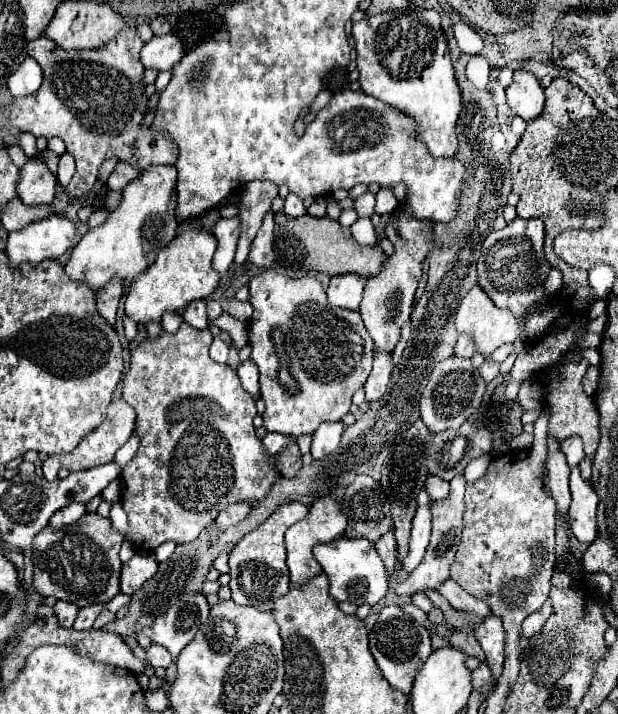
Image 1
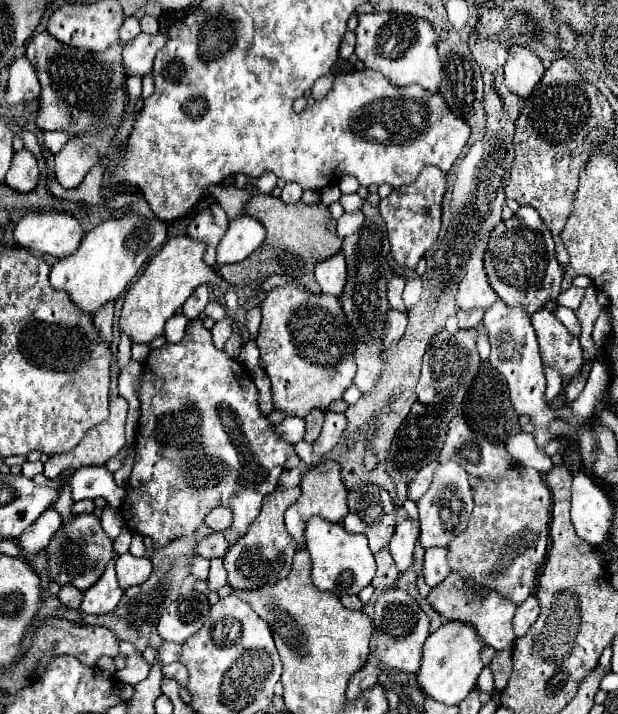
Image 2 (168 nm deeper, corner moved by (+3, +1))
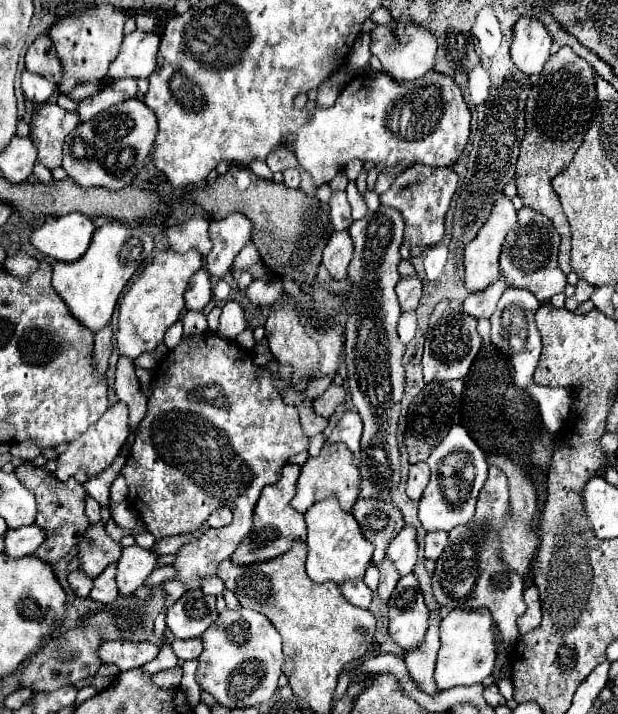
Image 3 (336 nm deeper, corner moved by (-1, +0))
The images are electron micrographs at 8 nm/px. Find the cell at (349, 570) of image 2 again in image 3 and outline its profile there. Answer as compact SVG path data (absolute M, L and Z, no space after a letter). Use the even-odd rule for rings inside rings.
M327 498L317 502L305 512L305 522L307 522L307 546L309 546L307 576L313 582L341 584L365 576L365 570L371 564L373 544L365 540L351 512L343 512L335 498Z

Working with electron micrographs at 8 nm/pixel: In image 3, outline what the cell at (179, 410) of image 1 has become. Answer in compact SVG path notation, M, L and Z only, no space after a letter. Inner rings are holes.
M209 332L189 336L169 350L165 362L157 368L147 416L137 430L131 454L121 470L121 476L129 486L127 502L141 516L155 540L197 532L213 510L223 506L231 508L233 520L229 526L207 528L195 544L187 544L177 552L175 568L179 570L179 580L189 588L199 588L201 580L215 576L219 562L227 560L241 540L250 534L253 510L261 490L277 482L287 460L307 450L307 444L309 438L299 426L299 410L283 404L273 386L273 376L265 368L259 370L249 354L245 360L237 342L223 340Z

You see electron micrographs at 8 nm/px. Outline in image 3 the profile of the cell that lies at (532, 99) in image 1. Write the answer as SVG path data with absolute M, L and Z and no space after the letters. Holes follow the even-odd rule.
M521 18L515 24L511 58L525 76L541 74L545 62L549 60L549 48L551 48L549 32L537 18L533 20Z

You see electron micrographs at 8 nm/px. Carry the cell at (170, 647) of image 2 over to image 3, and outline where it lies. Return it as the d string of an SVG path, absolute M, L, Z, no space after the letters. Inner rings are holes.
M195 638L195 640L175 640L171 644L171 648L173 648L173 652L179 660L195 660L195 658L199 658L203 644L201 644L199 638Z

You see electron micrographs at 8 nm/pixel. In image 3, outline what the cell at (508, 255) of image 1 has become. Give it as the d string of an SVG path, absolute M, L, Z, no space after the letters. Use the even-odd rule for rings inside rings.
M523 206L517 212L517 226L507 234L505 246L501 248L499 268L507 286L525 286L535 294L537 300L547 302L551 296L559 294L567 286L567 276L557 266L559 234L553 224L539 212Z

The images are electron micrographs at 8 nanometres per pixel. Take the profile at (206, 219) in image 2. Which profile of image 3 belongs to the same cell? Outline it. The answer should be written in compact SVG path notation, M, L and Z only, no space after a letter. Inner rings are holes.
M193 216L183 224L167 228L165 236L169 238L169 244L175 252L187 252L191 248L197 248L203 256L207 256L213 248L213 242L209 238L209 220L201 216Z

